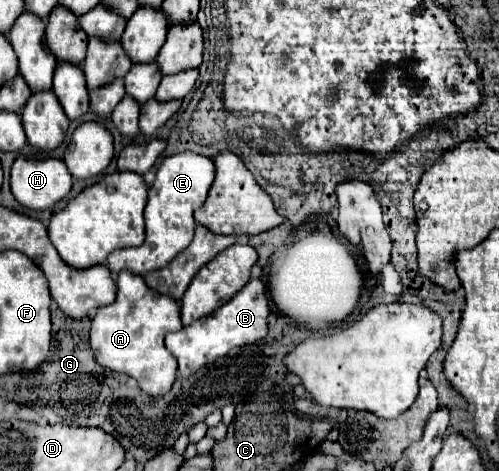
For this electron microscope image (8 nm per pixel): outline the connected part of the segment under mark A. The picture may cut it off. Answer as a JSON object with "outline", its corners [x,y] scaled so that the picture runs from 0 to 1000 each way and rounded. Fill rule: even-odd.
{"outline":[[[242,577],[234,586],[230,641],[198,654],[182,684],[182,743],[206,781],[271,803],[279,824],[299,841],[323,841],[339,832],[355,798],[355,764],[335,747],[327,718],[363,692],[359,645],[351,637],[295,611],[283,586]]]}

